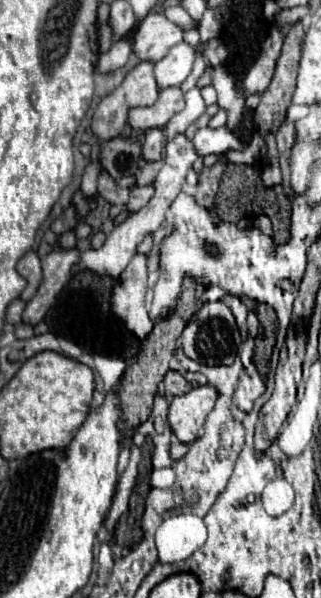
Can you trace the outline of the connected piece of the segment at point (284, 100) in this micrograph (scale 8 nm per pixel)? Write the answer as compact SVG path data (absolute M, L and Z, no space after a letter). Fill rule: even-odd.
M296 23L292 33L286 35L286 47L276 65L274 79L272 79L270 87L264 91L262 101L254 115L254 121L256 121L260 133L276 131L280 127L280 123L286 119L286 109L292 103L292 95L296 89L298 61L302 55L302 51L300 51L302 35L304 35L302 23Z

